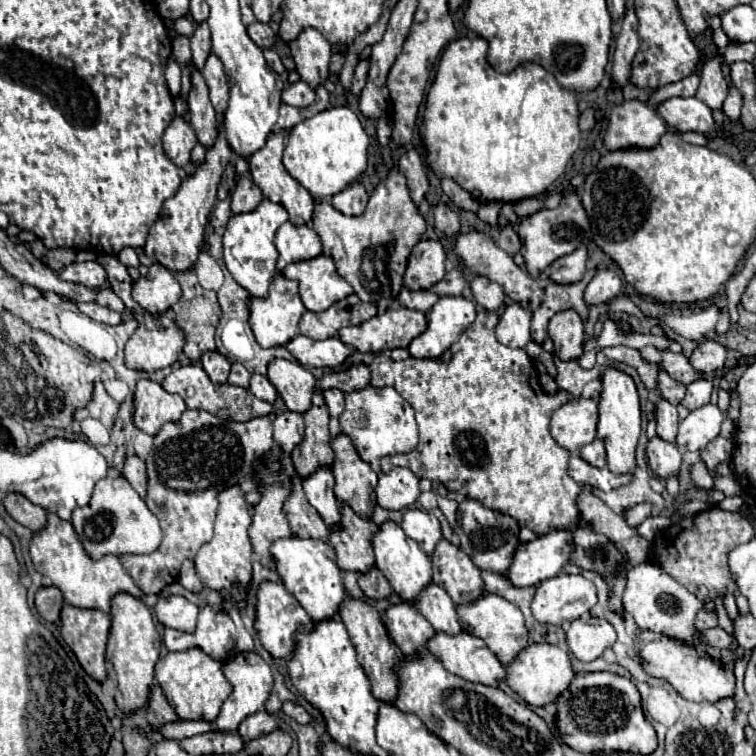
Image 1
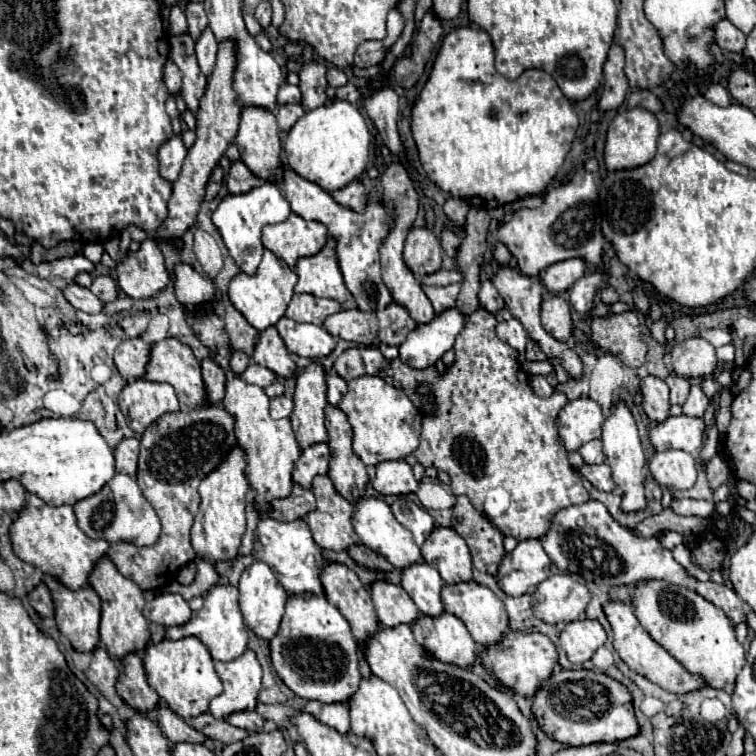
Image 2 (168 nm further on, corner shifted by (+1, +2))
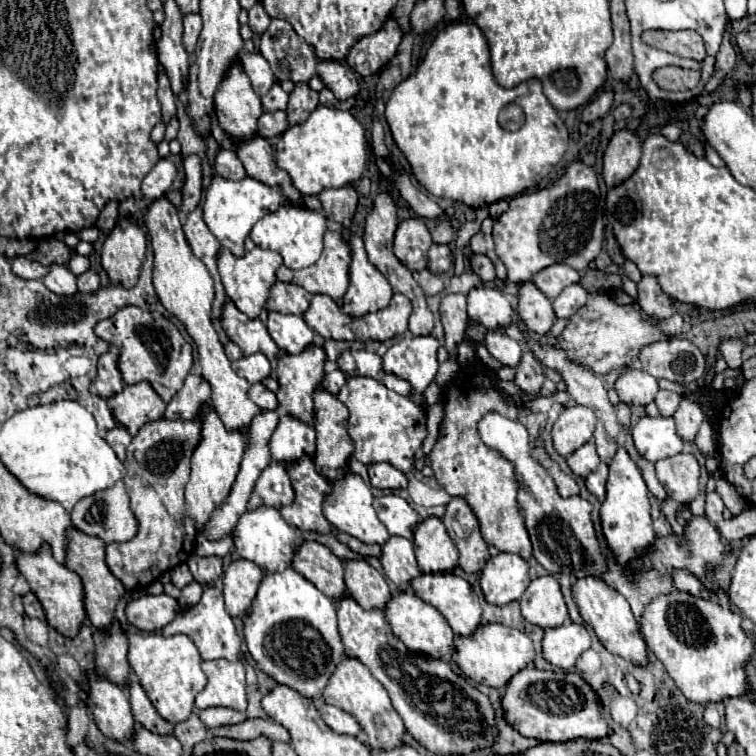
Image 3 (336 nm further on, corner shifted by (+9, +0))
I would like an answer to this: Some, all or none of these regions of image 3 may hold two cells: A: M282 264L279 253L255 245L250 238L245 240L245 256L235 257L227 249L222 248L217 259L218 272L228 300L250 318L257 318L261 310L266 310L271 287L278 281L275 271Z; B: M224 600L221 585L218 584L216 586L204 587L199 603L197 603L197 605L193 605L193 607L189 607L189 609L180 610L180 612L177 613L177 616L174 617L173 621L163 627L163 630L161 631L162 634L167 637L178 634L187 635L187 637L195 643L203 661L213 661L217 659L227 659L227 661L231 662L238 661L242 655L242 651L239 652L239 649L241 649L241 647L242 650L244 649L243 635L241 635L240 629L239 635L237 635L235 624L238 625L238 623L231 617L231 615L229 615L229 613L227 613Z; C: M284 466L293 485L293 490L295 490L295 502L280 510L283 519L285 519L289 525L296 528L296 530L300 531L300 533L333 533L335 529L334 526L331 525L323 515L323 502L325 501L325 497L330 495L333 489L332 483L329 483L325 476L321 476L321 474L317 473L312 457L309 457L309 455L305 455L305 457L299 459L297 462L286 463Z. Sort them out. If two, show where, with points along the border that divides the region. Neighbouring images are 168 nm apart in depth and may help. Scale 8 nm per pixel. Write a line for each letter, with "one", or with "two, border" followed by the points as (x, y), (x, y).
A: one
B: one
C: one

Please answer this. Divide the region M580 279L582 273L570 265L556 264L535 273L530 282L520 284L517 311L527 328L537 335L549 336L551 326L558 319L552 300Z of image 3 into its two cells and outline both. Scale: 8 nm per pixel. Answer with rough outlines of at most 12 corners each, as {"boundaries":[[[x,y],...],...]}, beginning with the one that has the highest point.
{"boundaries":[[[556,264],[535,273],[531,281],[548,299],[579,283],[582,273]],[[520,284],[517,311],[530,331],[549,336],[558,319],[552,299]]]}

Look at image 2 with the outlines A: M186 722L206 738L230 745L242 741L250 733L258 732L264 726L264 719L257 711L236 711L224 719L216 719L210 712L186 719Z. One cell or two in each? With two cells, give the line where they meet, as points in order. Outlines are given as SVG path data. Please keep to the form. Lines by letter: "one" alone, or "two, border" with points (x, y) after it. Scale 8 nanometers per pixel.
A: two, border (223, 719), (234, 726), (246, 728), (250, 732)

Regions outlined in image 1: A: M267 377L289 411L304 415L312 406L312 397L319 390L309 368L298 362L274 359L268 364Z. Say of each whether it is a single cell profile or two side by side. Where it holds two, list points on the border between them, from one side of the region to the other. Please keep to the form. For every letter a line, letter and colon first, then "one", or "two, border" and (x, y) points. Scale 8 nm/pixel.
A: one

